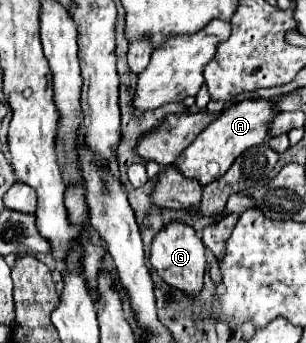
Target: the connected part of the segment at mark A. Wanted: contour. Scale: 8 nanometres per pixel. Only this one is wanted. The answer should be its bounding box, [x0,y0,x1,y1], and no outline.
[175,100,275,186]

